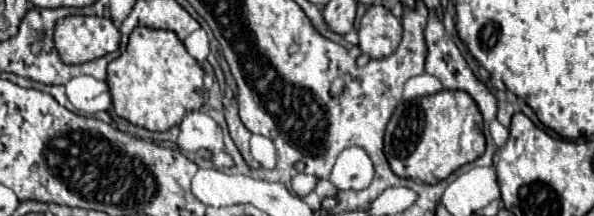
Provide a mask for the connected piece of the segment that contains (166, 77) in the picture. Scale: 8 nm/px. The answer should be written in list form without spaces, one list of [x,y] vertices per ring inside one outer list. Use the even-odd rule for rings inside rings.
[[[137,26],[131,32],[127,50],[109,62],[107,84],[113,96],[113,110],[127,122],[165,132],[177,126],[187,112],[203,106],[203,68],[185,50],[175,32]]]

